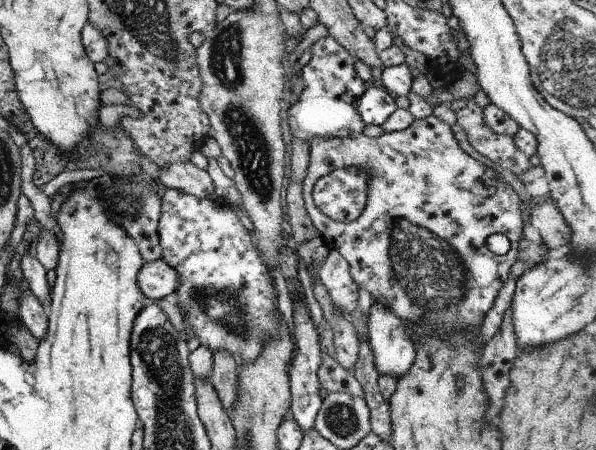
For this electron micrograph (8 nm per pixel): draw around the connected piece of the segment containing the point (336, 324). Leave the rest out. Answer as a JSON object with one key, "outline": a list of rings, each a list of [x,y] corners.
{"outline":[[[310,271],[311,287],[316,302],[320,306],[324,320],[330,326],[333,334],[334,359],[343,368],[353,368],[359,353],[357,336],[349,317],[343,317],[331,304],[331,298],[325,286],[317,277],[316,271]]]}

